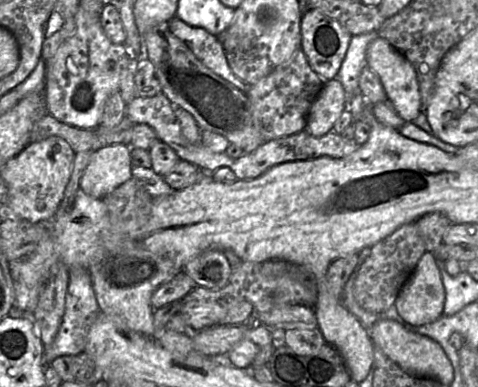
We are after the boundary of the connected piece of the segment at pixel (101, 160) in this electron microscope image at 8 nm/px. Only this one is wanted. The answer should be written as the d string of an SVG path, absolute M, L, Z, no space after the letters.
M112 144L94 152L80 181L88 196L102 199L132 178L131 147Z

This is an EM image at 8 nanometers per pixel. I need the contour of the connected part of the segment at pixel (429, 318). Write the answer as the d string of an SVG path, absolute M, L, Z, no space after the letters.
M432 251L425 252L409 279L401 288L394 306L401 318L414 326L421 326L436 321L443 315L445 289L437 259Z

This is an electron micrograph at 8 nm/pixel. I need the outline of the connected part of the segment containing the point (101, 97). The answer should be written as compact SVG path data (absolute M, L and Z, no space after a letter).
M80 4L77 10L77 13L75 15L75 24L76 24L76 27L75 27L74 34L61 44L61 46L58 48L58 50L56 51L56 53L54 54L52 58L50 58L47 62L45 62L44 98L45 98L46 110L49 115L52 115L54 118L56 118L57 120L65 124L69 124L76 128L89 130L89 129L95 129L98 127L103 111L104 111L106 101L110 97L110 95L112 95L113 93L117 91L120 92L121 72L124 68L128 68L130 64L130 58L127 55L123 44L114 44L107 37L101 24L101 18L87 13L80 6Z

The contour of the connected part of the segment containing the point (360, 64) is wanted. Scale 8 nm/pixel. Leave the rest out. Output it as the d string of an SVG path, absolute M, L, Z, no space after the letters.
M372 31L369 33L354 35L351 38L345 58L342 62L342 65L340 67L338 74L336 75L336 79L342 84L344 88L344 91L347 97L347 108L348 108L348 103L350 99L354 97L358 91L360 91L359 78L363 68L367 66L366 51L369 44L377 37L379 37L378 32Z

